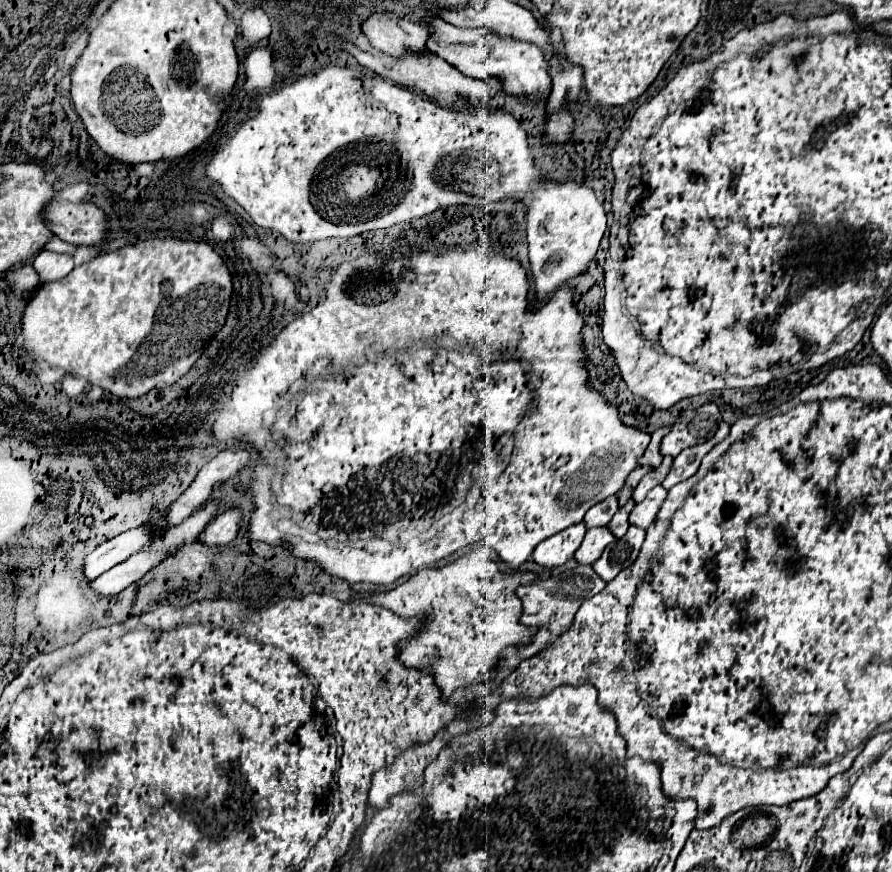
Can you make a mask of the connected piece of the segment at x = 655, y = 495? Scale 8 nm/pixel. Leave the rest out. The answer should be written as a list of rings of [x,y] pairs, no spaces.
[[[662,485],[654,487],[646,495],[646,499],[634,507],[634,511],[630,513],[630,523],[636,527],[642,527],[642,529],[648,529],[656,521],[660,505],[664,503],[666,497],[668,497],[668,491]]]

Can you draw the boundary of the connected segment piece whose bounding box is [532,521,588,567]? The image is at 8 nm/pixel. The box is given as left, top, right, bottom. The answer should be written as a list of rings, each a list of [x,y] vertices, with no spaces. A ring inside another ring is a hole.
[[[584,521],[582,523],[576,523],[552,537],[548,537],[548,541],[542,541],[534,553],[532,553],[532,559],[540,565],[546,565],[546,567],[558,567],[558,565],[564,565],[568,559],[574,557],[576,549],[580,547],[582,539],[584,539],[584,533],[586,533],[586,525]]]

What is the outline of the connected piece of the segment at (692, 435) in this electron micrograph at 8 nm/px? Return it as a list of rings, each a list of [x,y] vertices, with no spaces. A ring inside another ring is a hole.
[[[714,403],[686,411],[672,425],[672,431],[662,439],[660,453],[676,457],[688,445],[700,445],[700,441],[708,441],[708,437],[716,433],[720,423],[722,423],[722,415]]]

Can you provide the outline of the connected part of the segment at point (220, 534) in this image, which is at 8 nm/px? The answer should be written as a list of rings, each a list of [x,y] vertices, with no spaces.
[[[238,507],[228,509],[222,515],[218,515],[212,521],[212,525],[208,525],[208,529],[204,531],[204,541],[208,545],[226,545],[238,535],[240,523],[242,523],[240,509]]]

